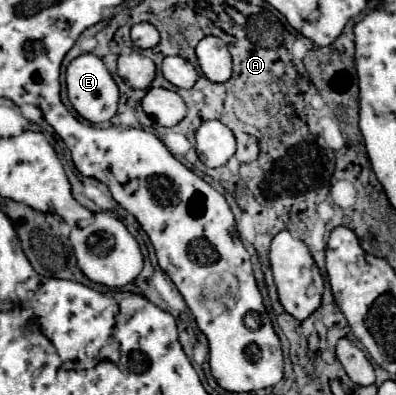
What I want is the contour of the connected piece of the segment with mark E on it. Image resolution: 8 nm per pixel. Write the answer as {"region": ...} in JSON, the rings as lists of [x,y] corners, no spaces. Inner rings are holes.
{"region":[[[84,53],[84,55],[76,57],[74,61],[70,61],[68,71],[66,71],[66,83],[68,83],[68,97],[72,101],[72,107],[86,121],[102,123],[102,121],[108,121],[116,115],[120,91],[100,57],[92,55],[92,53]]]}

